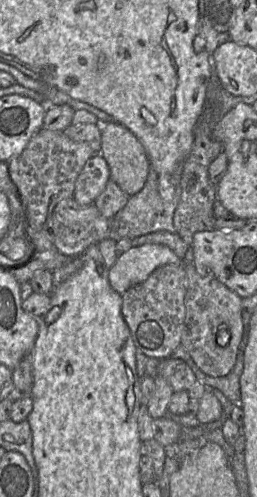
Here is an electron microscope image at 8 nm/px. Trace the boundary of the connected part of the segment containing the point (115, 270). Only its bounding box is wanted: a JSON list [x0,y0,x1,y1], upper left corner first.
[109,244,182,296]

